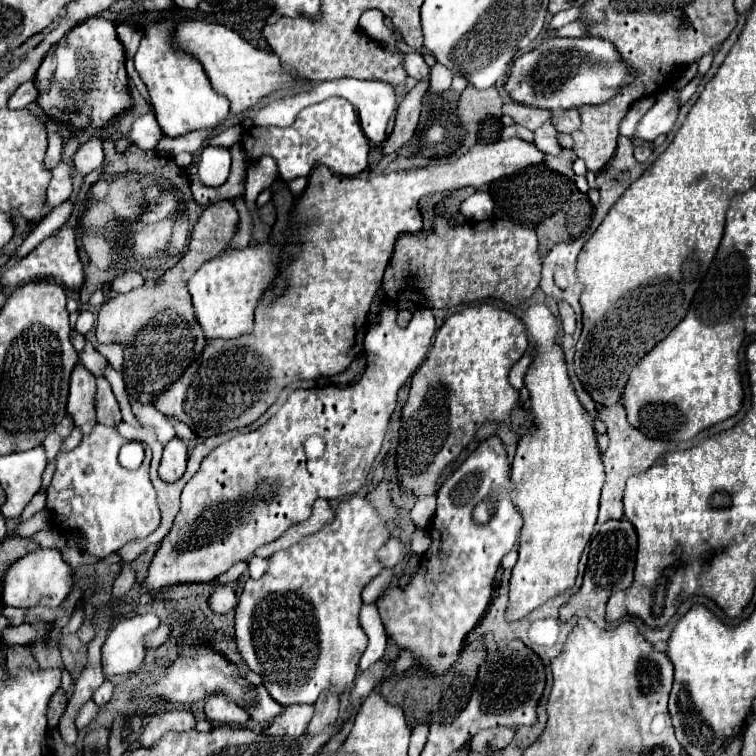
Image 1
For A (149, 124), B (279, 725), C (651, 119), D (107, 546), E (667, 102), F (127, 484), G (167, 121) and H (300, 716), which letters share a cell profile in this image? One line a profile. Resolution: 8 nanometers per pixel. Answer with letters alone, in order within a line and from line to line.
A
B H
C E
D F
G

